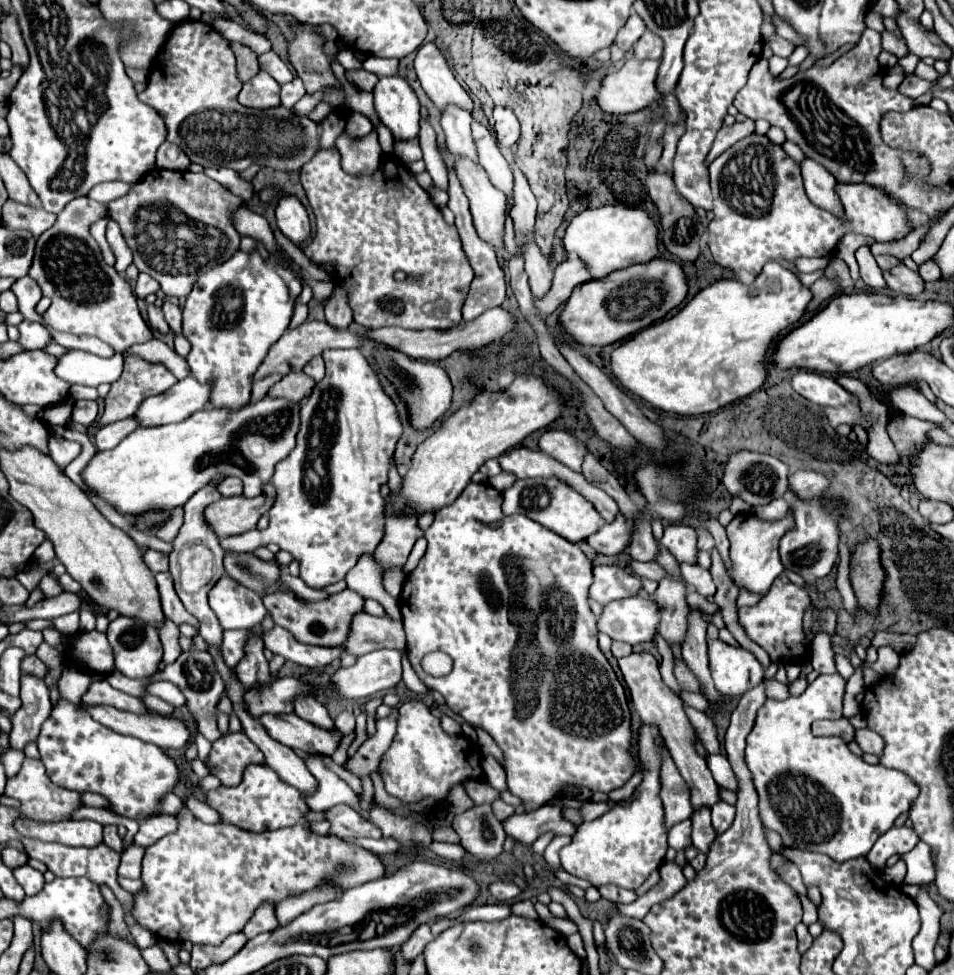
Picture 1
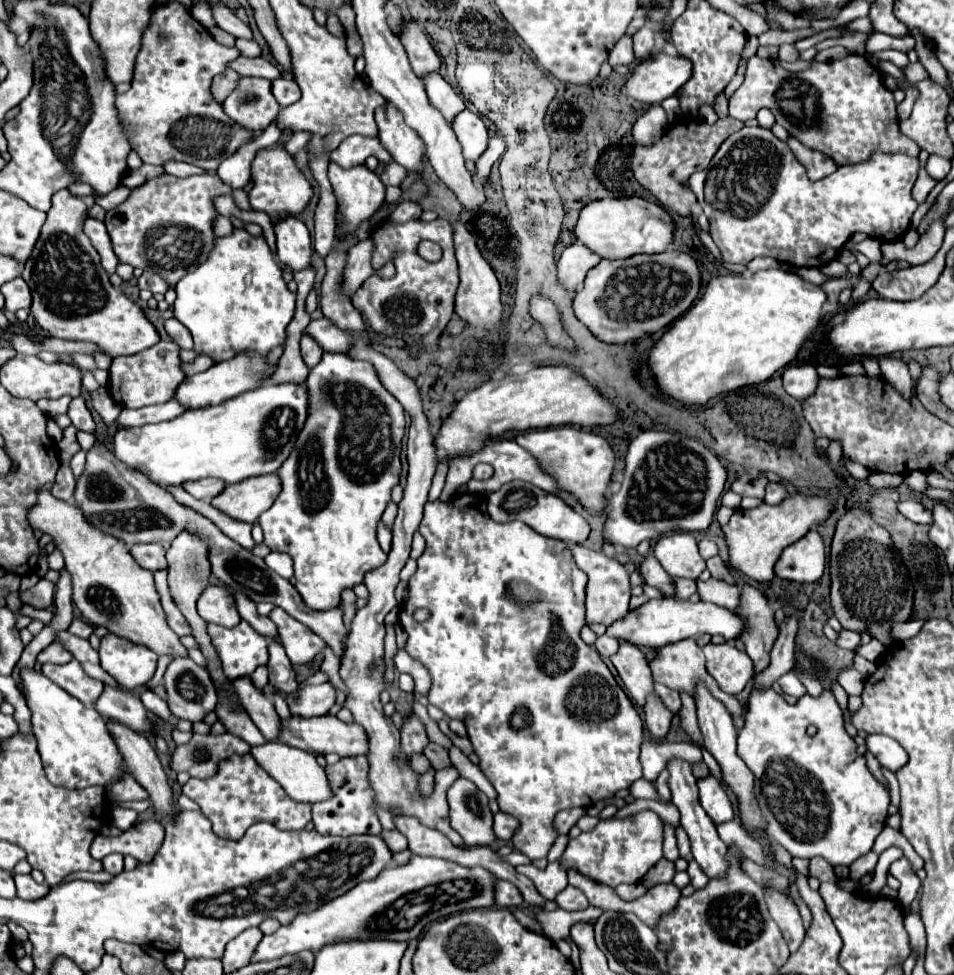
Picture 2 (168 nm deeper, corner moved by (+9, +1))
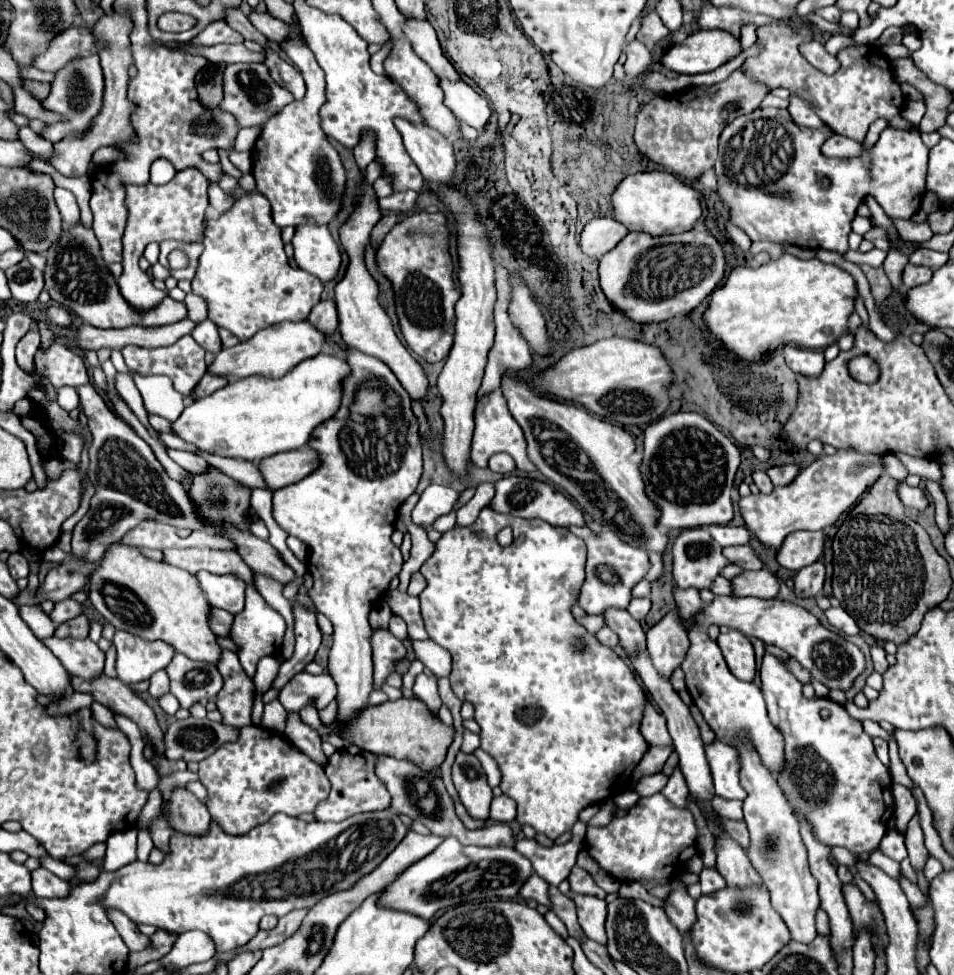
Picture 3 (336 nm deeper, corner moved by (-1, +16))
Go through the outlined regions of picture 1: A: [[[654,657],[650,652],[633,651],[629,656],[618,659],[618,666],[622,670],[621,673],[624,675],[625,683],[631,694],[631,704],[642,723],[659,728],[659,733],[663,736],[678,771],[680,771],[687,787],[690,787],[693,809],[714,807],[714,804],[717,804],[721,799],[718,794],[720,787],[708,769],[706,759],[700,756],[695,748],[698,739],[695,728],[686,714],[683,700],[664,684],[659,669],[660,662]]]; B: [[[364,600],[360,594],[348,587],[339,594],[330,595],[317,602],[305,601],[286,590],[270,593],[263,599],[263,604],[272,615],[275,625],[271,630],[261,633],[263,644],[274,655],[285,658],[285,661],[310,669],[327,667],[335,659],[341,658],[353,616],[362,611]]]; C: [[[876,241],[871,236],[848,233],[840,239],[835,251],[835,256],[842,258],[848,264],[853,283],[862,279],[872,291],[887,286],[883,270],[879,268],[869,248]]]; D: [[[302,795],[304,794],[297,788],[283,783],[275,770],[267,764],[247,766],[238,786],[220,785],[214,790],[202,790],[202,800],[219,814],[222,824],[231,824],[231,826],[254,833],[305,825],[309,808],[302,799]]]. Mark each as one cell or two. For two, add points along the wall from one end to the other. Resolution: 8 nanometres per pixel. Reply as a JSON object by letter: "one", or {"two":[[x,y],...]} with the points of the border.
{"A":"one","B":{"two":[[275,625],[281,625],[295,639],[304,643],[322,646],[342,645]]},"C":{"two":[[868,247],[862,245],[854,251],[858,273],[861,278]]},"D":"one"}

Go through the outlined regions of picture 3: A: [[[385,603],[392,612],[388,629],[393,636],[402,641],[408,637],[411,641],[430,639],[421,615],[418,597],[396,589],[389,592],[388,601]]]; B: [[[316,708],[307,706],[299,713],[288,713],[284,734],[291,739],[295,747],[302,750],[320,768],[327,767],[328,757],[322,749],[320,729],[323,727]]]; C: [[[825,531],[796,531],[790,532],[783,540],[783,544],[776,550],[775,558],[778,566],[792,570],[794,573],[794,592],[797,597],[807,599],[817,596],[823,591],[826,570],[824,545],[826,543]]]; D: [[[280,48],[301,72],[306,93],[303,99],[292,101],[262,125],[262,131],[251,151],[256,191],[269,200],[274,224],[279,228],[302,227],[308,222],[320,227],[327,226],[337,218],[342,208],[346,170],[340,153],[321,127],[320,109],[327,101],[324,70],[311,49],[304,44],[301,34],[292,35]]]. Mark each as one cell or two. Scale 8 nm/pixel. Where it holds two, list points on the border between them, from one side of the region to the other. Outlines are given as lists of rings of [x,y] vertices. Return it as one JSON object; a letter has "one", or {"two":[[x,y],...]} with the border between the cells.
{"A":{"two":[[392,614],[396,613],[406,624],[408,636]]},"B":{"two":[[298,713],[304,723],[318,731]]},"C":{"two":[[822,557],[819,556],[812,563],[808,563],[794,573]]},"D":"one"}

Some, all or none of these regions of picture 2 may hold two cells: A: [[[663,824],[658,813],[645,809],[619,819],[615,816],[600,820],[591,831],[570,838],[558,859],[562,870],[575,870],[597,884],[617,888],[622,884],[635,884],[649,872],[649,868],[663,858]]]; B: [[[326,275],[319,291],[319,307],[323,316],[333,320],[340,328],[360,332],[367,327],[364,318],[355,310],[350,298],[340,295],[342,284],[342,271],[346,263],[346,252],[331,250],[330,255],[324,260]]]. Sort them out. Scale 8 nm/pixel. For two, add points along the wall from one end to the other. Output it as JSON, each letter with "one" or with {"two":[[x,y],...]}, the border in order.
{"A":"one","B":"one"}

